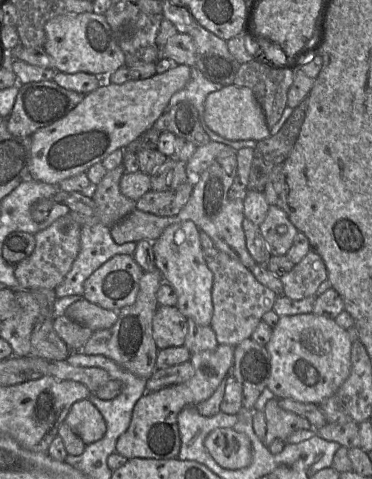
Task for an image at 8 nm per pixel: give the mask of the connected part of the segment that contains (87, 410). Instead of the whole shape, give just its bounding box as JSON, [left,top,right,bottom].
[64,399,106,445]

